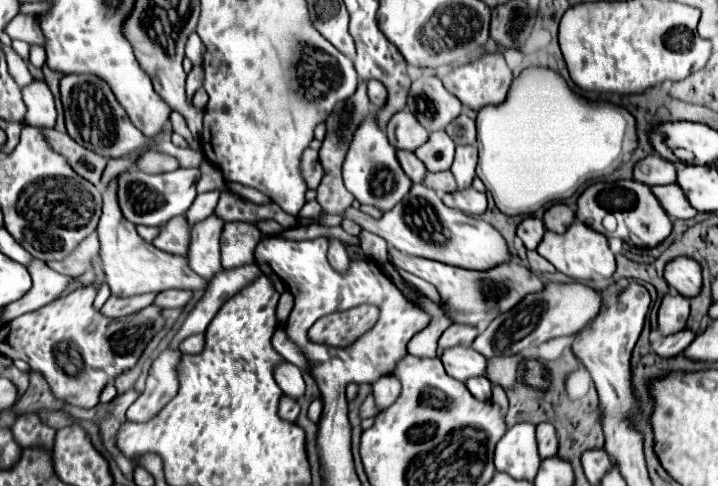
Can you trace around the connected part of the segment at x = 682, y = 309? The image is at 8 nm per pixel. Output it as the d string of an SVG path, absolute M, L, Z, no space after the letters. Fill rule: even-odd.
M676 290L668 292L662 298L662 304L658 310L658 328L662 330L662 334L668 336L682 330L684 322L688 320L688 312L690 312L690 300L678 294Z

